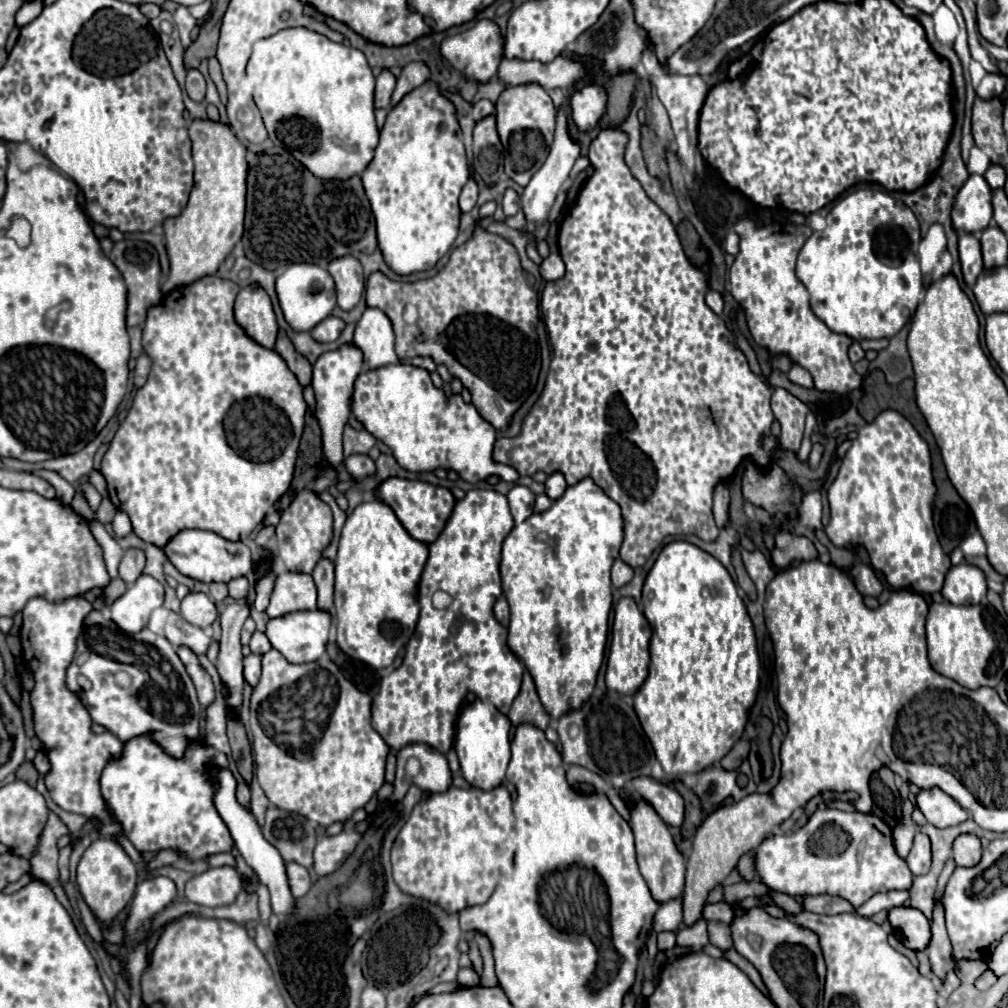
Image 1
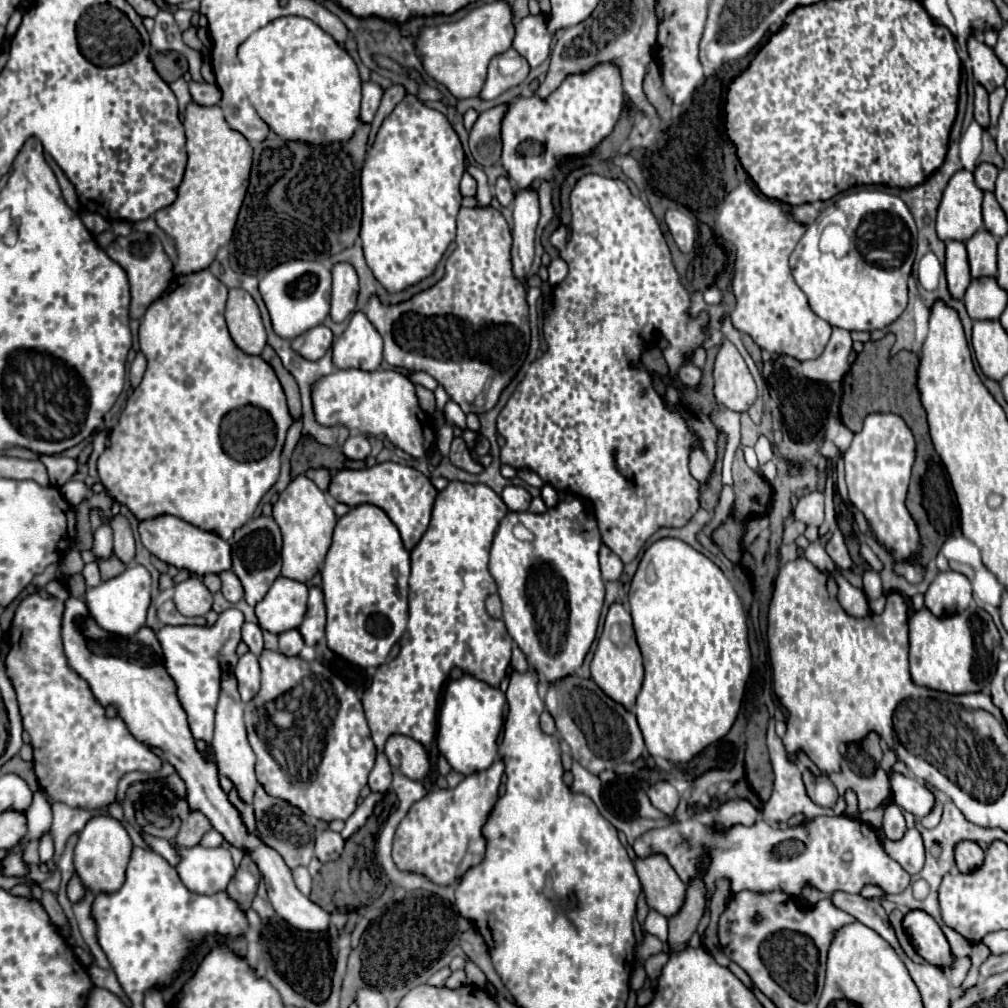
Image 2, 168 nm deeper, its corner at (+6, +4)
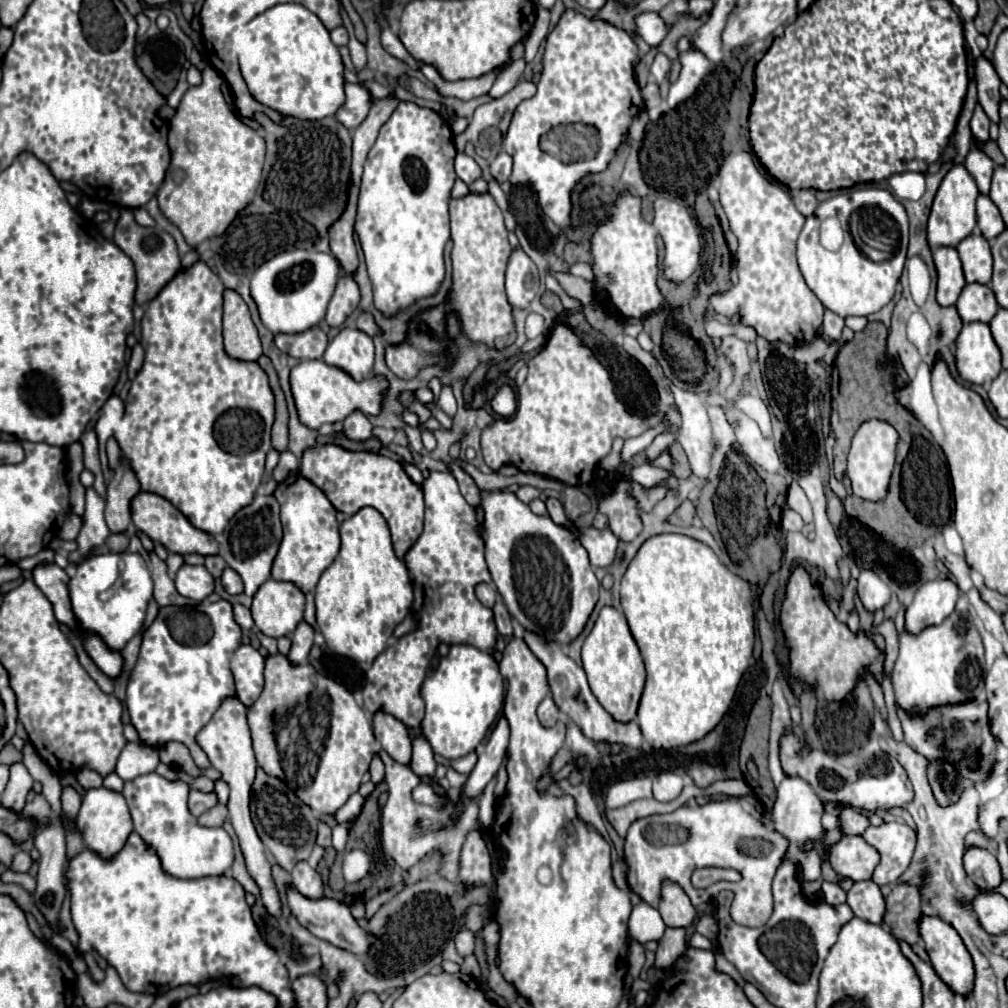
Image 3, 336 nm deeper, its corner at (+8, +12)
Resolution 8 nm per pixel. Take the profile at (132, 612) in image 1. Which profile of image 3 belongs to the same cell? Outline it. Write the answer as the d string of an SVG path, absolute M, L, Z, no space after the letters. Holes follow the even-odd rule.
M104 553L80 561L76 577L70 579L70 599L82 629L98 633L108 643L110 649L122 649L140 631L146 615L146 605L152 599L152 577L148 573L148 565L138 553L122 553L122 557L114 553ZM120 559L124 561L122 571L118 567ZM116 583L118 587L114 589L112 597L102 601L100 593L108 591Z

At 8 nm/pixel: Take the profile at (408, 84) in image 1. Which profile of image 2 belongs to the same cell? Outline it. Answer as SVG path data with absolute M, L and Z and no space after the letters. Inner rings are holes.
M392 85L386 93L384 93L384 97L382 97L382 103L380 103L380 107L378 107L378 113L376 113L376 117L374 117L374 121L370 123L370 137L368 137L368 145L372 145L374 143L374 137L376 137L376 133L378 133L378 129L380 129L380 125L382 125L382 121L394 111L394 107L404 99L404 87L400 87L400 85Z

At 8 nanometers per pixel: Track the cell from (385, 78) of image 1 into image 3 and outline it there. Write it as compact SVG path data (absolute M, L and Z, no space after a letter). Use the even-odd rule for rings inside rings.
M346 83L346 103L338 109L338 121L350 131L356 129L372 107L372 95L362 83Z

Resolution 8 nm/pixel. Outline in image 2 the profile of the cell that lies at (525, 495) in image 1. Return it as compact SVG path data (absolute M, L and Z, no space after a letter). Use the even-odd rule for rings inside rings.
M508 485L504 491L502 491L502 501L506 503L506 507L510 511L528 511L530 507L530 501L532 501L532 495L522 489L522 487L514 487L514 485Z

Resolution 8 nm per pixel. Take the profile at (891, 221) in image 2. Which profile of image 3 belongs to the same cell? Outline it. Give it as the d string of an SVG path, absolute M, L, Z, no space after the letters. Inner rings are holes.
M880 187L852 189L822 201L816 211L806 217L806 225L796 241L798 267L810 291L820 303L840 317L868 317L888 305L896 295L908 251L908 215L904 205ZM826 217L840 219L846 241L842 253L832 253L818 243L818 227Z

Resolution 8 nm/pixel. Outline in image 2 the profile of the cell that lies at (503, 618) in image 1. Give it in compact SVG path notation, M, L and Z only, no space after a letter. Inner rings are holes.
M490 595L486 599L486 611L494 617L494 619L500 619L502 617L502 603L500 603L500 597L498 595Z

